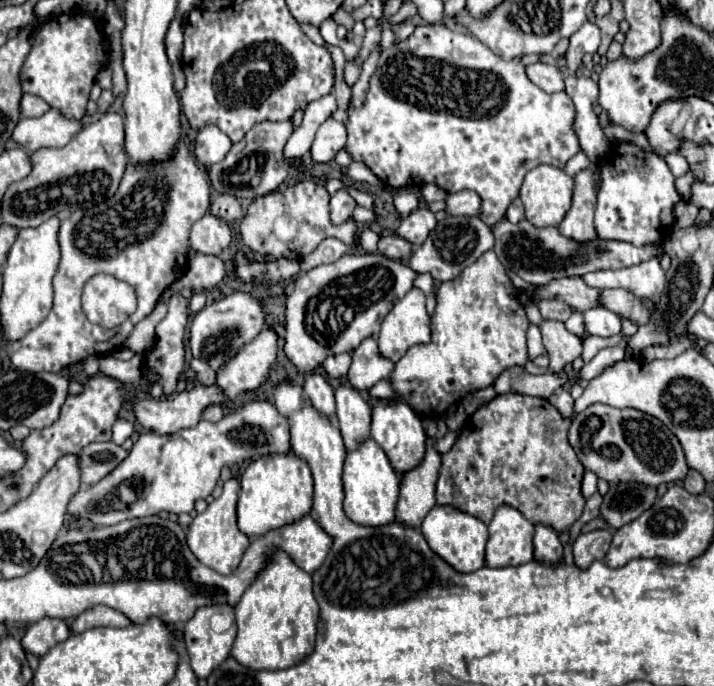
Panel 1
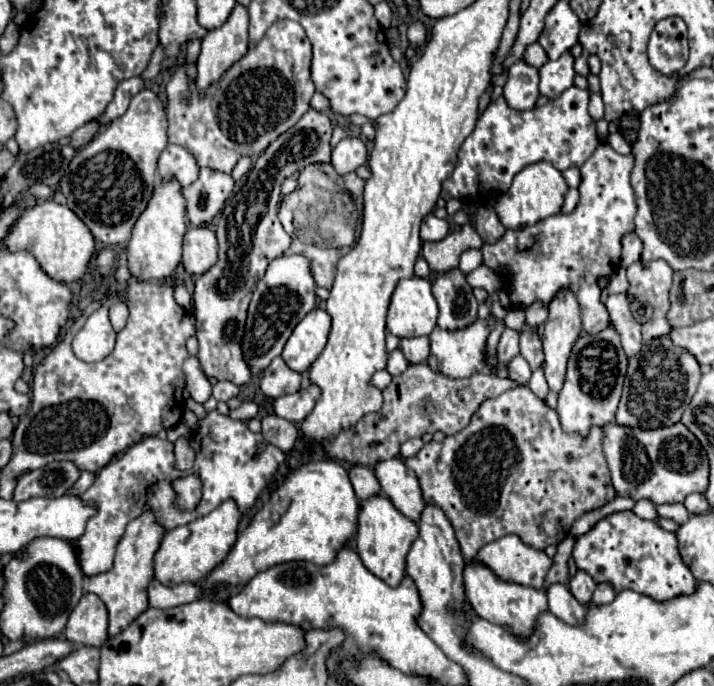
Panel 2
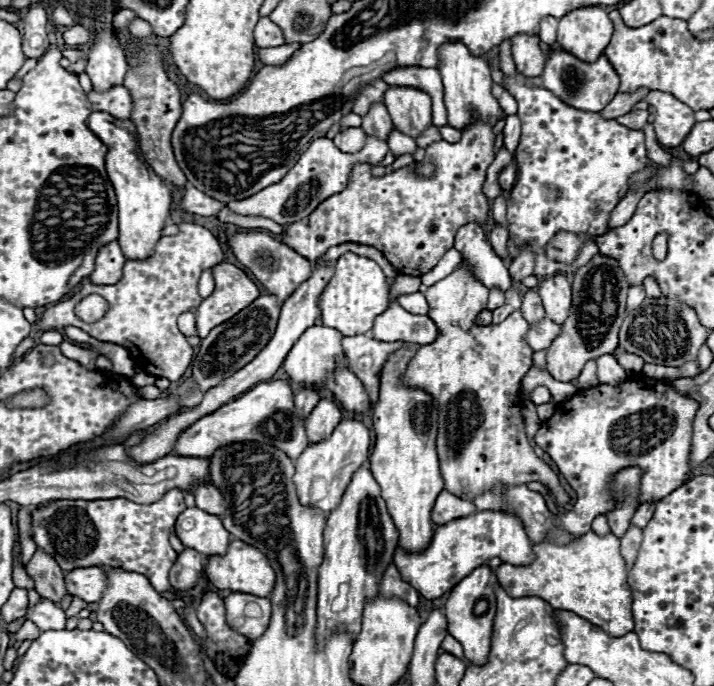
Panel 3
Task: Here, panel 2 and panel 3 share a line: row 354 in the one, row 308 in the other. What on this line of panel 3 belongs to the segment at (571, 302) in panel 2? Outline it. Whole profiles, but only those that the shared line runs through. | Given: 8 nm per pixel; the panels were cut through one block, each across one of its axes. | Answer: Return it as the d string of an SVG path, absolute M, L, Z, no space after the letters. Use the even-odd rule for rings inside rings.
M554 274L548 278L540 280L538 292L542 296L542 304L546 308L546 316L556 322L562 324L568 316L570 310L570 302L572 302L572 294L570 294L570 282L564 274Z

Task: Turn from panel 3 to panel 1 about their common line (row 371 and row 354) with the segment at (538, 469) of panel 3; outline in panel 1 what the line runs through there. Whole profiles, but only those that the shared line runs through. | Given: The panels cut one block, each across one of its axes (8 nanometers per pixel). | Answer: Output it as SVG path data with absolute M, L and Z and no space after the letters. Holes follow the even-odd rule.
M494 250L484 252L456 280L442 282L438 286L436 302L436 312L432 316L432 342L426 346L410 348L396 362L396 368L390 378L394 390L406 398L406 402L414 408L420 418L444 412L448 406L458 404L468 392L494 384L502 370L510 366L524 366L530 360L526 348L526 330L530 322L526 318L526 310L516 300L516 288L512 286L506 268L500 264Z

